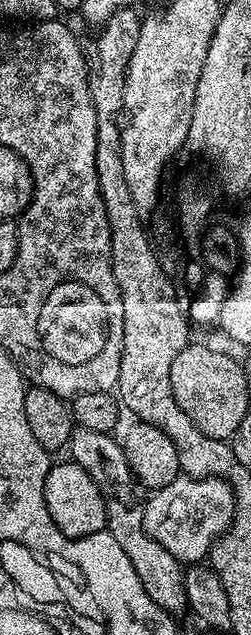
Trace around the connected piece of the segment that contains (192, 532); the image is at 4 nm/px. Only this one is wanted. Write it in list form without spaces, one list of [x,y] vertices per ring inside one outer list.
[[[178,475],[174,482],[155,489],[144,500],[144,529],[154,542],[170,550],[181,562],[200,562],[211,552],[219,536],[223,536],[234,518],[234,494],[226,481],[216,476]]]

